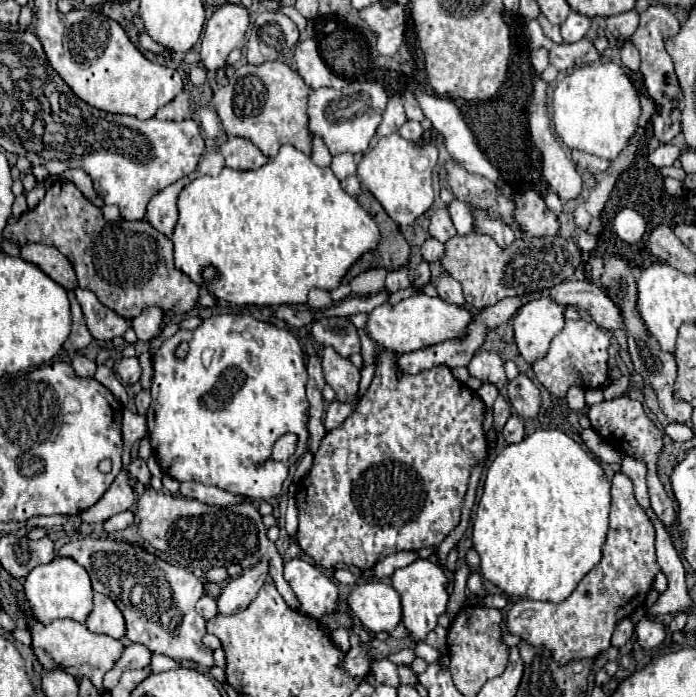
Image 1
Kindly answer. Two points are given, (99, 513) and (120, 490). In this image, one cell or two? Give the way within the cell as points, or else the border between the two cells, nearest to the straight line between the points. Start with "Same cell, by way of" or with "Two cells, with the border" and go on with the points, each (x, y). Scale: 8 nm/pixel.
Same cell, by way of (108, 502)

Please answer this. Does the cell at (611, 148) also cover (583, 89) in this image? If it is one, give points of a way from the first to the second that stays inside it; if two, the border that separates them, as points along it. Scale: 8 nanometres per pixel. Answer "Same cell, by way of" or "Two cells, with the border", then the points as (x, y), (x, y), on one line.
Same cell, by way of (584, 124)

